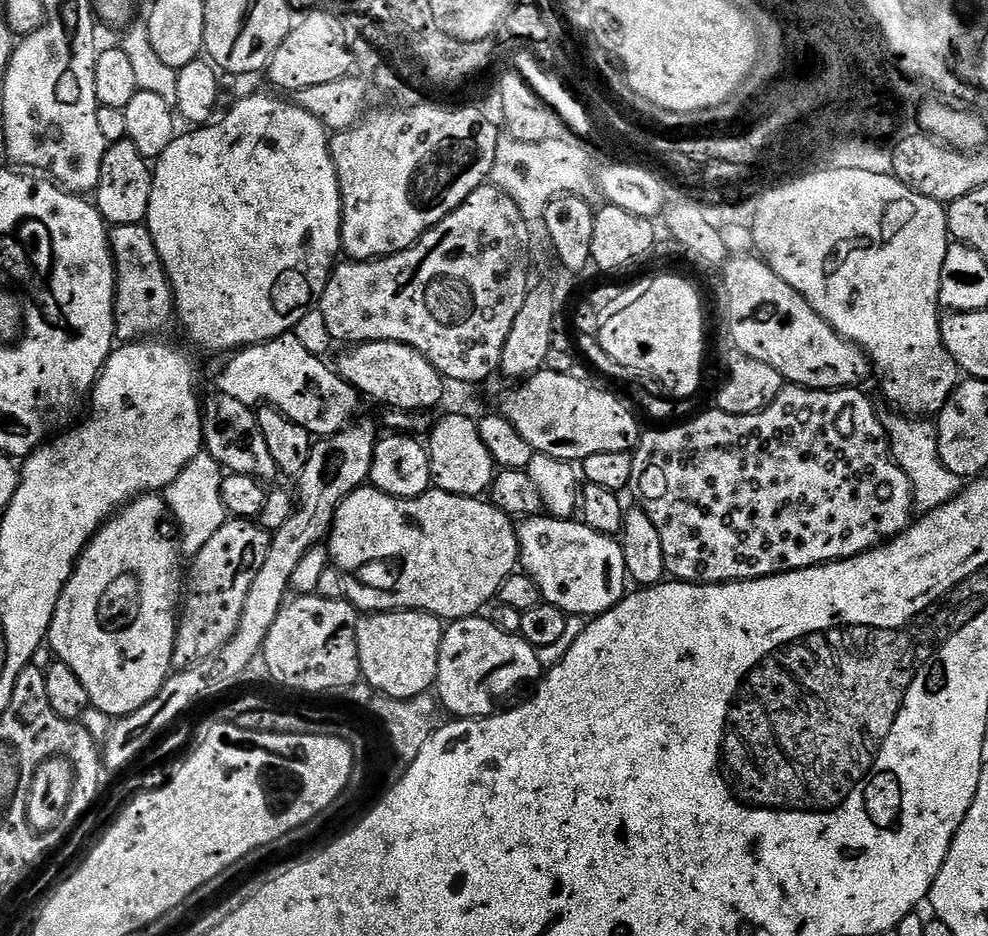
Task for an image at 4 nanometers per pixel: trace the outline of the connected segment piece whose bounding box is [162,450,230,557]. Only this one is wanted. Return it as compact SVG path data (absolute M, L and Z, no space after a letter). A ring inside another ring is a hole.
M201 450L184 467L182 474L162 493L168 502L168 509L176 517L182 548L189 557L196 556L198 550L205 548L210 542L210 538L214 538L214 534L218 534L218 530L222 530L224 521L229 519L228 507L224 505L222 500L222 484L225 475L225 469L218 461L207 450Z

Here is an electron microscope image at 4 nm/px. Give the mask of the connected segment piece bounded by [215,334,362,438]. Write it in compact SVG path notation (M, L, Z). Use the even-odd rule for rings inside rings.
M295 334L280 336L277 340L267 340L264 344L253 344L251 348L239 349L235 355L225 360L228 361L225 362L224 369L216 376L215 391L219 395L238 398L238 402L253 410L261 405L274 407L290 422L304 427L313 438L337 436L357 419L356 411L362 403L360 393L333 369L331 372L321 357L310 354L310 350L306 350L306 346L298 342Z

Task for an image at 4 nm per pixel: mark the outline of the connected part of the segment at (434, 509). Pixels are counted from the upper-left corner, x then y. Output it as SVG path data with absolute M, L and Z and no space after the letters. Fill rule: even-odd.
M365 486L355 488L343 502L336 507L336 515L332 517L332 530L326 541L331 563L344 573L346 579L346 596L354 607L364 614L374 612L430 612L440 617L441 621L465 620L467 616L483 613L499 597L500 588L517 571L520 562L520 543L516 537L517 525L513 517L507 516L502 510L495 508L484 498L474 496L455 496L449 492L429 490L413 500L394 498L376 488Z

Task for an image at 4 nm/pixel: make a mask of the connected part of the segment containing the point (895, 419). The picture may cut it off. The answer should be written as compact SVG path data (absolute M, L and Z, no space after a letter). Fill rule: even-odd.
M891 414L883 417L884 429L888 435L888 445L892 447L892 456L896 460L896 465L910 478L912 487L912 503L917 513L933 512L942 506L946 506L959 492L964 491L965 481L954 470L946 470L942 458L938 452L938 434L935 423L928 418L913 418L907 414Z

